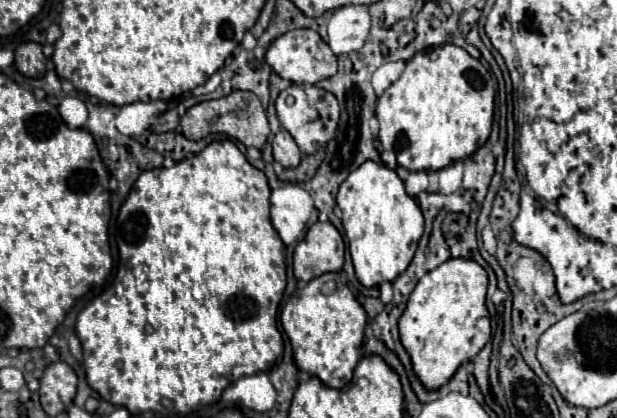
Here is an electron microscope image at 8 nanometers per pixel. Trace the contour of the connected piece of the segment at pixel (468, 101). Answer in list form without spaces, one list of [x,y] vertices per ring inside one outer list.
[[[440,45],[422,51],[408,61],[400,79],[382,93],[376,105],[376,117],[380,121],[378,139],[386,151],[396,153],[398,165],[410,171],[438,171],[454,159],[470,157],[486,143],[494,117],[494,85],[490,71],[466,49],[456,45]]]

